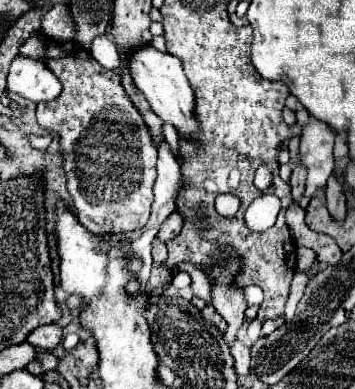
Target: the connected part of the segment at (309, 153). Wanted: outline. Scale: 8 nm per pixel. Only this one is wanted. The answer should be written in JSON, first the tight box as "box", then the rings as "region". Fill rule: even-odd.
{"box":[298,118,334,209],"region":[[[312,118],[302,128],[300,154],[298,154],[298,162],[308,170],[304,196],[298,202],[304,209],[314,196],[314,192],[324,188],[326,180],[334,172],[332,148],[334,148],[334,132],[324,122],[318,122]]]}

